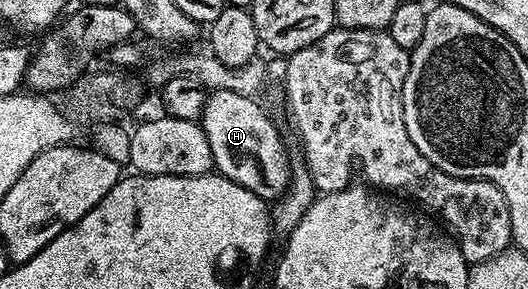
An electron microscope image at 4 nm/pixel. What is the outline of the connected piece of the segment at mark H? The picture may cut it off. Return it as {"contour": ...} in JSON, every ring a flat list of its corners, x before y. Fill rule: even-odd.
{"contour":[[215,91,210,94,199,120,203,133,207,133,207,142,211,145,211,157,216,174,235,181,235,185,243,185,243,189,251,189,260,199,276,201,289,187,291,174,291,158,285,152,285,143,273,124,273,119,257,104,254,97,243,97,243,93]]}

